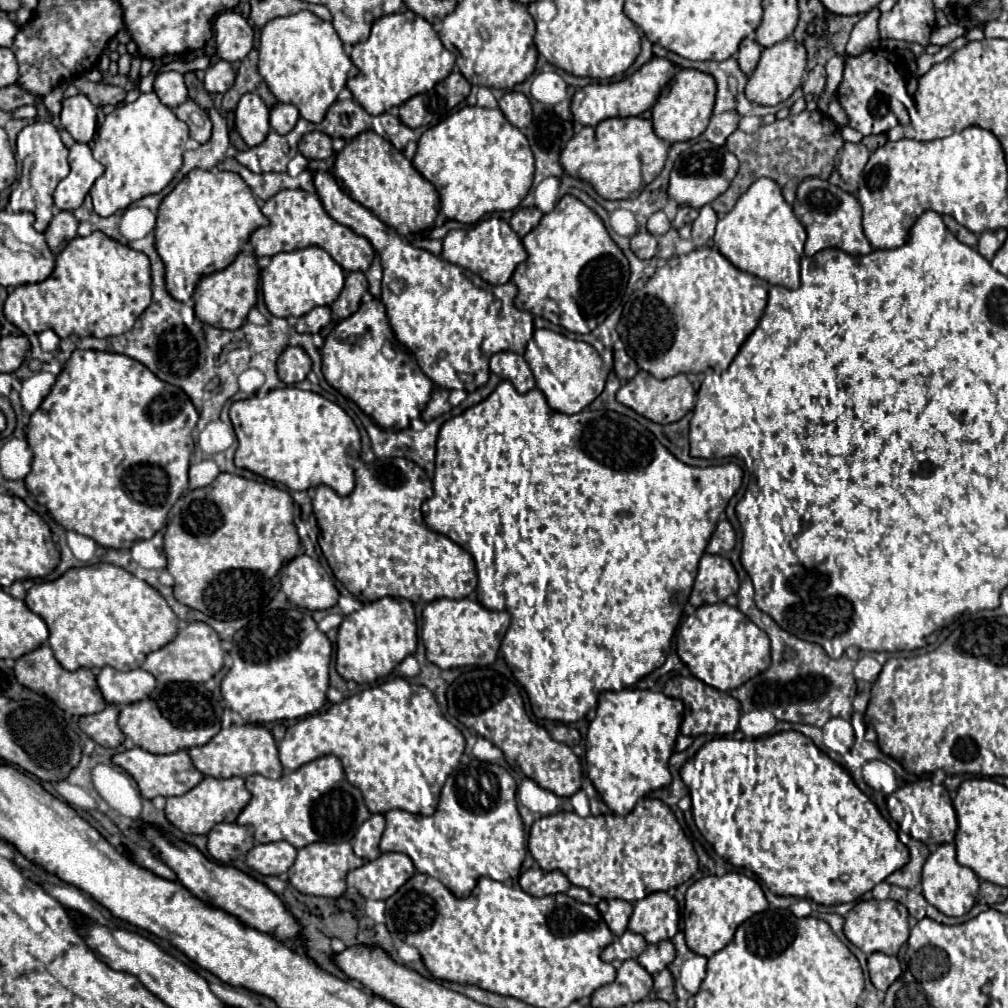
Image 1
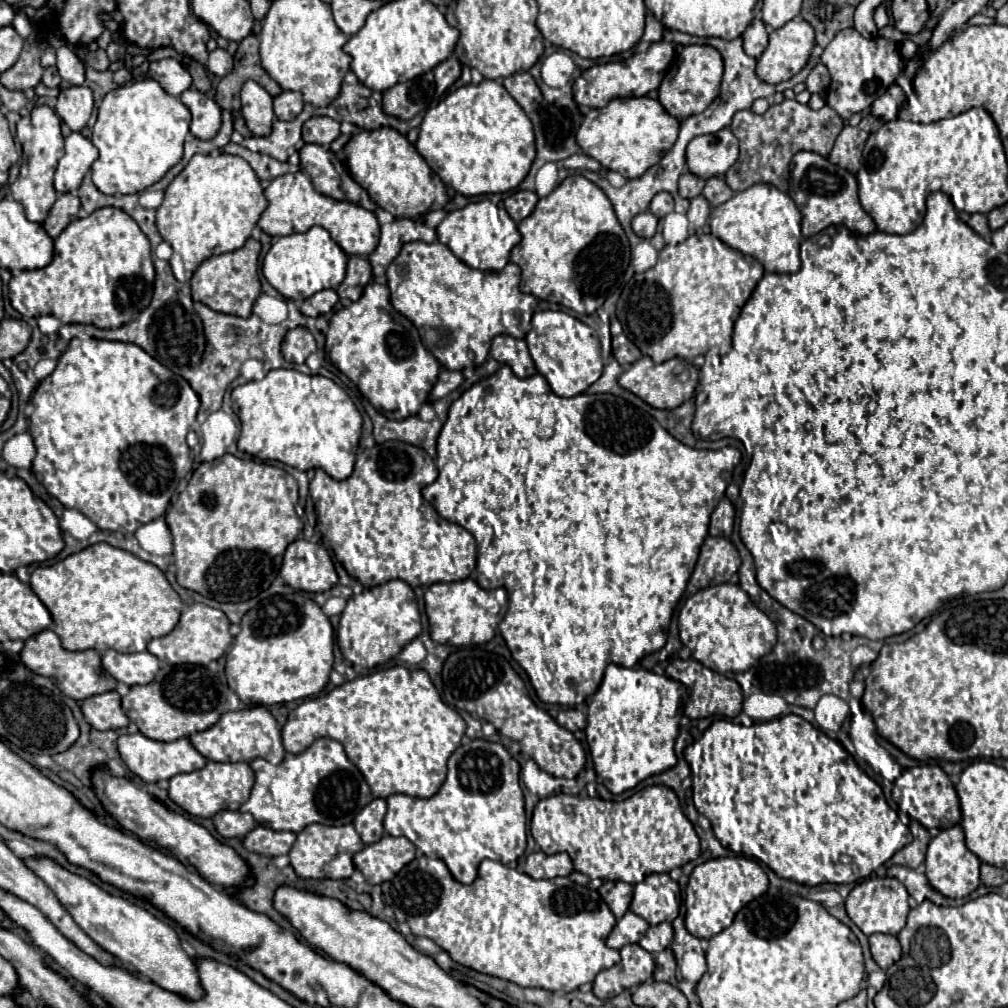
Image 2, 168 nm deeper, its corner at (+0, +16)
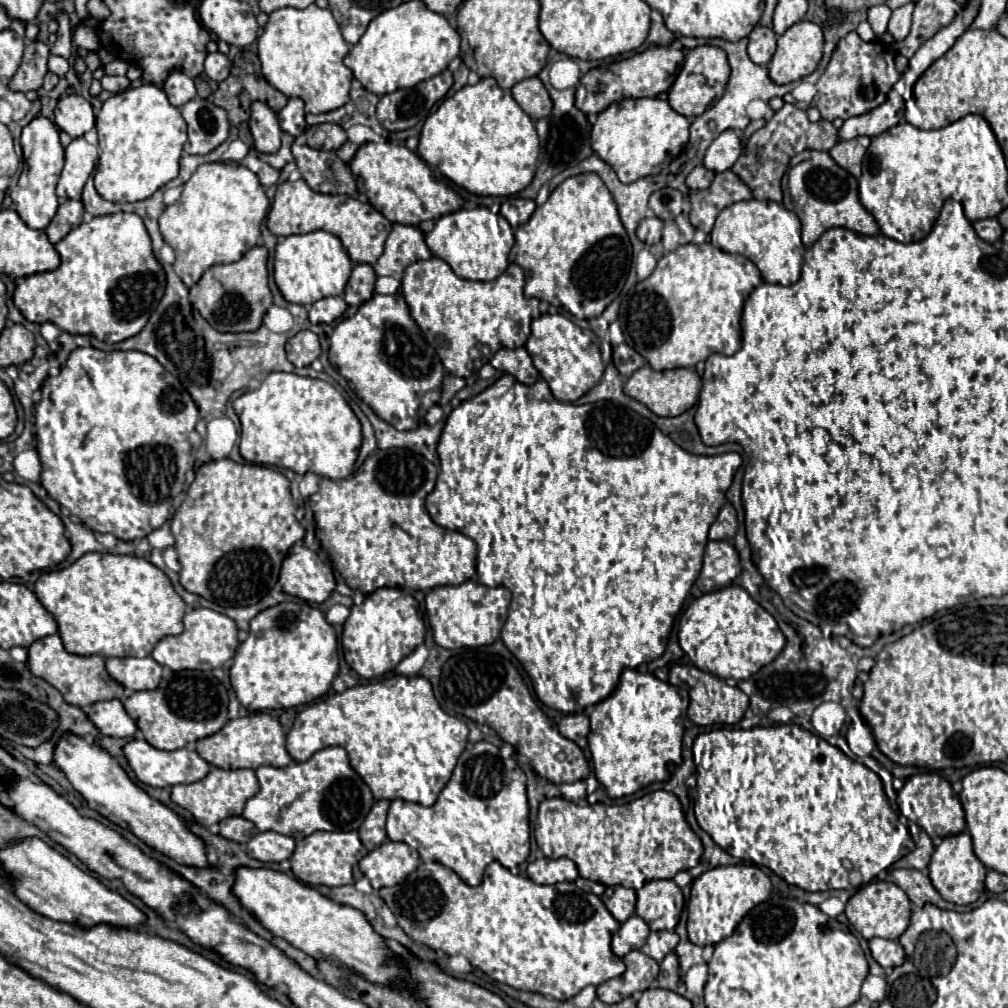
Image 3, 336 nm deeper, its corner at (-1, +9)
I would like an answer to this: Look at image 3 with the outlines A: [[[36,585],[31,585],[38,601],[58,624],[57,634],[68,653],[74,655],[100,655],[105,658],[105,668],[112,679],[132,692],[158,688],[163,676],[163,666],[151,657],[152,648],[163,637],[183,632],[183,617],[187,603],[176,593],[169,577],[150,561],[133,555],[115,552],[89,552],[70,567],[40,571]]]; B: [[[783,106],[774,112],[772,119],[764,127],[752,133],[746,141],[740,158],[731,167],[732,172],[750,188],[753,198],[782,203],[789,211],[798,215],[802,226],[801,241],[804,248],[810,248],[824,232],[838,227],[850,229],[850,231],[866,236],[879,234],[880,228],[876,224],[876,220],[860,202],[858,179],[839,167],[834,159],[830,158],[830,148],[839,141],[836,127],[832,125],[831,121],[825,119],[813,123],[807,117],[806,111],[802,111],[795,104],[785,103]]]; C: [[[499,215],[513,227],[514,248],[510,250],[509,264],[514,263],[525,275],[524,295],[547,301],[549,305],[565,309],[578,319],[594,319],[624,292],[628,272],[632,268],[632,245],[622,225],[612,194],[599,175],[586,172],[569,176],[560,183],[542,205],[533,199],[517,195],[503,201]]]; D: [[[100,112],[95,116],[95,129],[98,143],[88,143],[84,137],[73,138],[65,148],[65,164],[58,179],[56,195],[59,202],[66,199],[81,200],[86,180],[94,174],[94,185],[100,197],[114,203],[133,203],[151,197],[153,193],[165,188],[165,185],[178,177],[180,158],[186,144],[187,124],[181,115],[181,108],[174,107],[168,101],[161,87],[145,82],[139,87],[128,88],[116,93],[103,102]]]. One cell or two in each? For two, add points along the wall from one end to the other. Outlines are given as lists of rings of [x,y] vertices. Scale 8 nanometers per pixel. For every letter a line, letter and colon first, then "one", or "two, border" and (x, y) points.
A: two, border (150, 656), (115, 656), (108, 657), (105, 660)
B: two, border (828, 152), (805, 149), (789, 161), (781, 177), (781, 202)
C: two, border (537, 206), (529, 218), (514, 230)
D: two, border (97, 144), (98, 158), (94, 172)

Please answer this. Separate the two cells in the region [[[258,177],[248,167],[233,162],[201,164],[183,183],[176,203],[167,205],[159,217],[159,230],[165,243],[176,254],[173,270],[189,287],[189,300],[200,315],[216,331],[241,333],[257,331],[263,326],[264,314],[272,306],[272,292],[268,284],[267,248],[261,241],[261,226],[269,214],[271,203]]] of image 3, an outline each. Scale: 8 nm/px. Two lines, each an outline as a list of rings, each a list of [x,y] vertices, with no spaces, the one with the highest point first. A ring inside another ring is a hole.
[[[212,162],[201,164],[183,183],[182,193],[176,203],[167,205],[159,217],[159,230],[165,243],[170,245],[176,254],[173,270],[186,287],[193,287],[212,265],[234,263],[242,259],[247,251],[259,245],[261,226],[269,214],[271,203],[266,196],[265,188],[258,177],[248,167],[233,162]]]
[[[262,244],[252,247],[250,251],[247,251],[242,259],[234,261],[234,263],[219,263],[219,265],[212,265],[208,270],[202,274],[200,280],[196,282],[189,289],[190,295],[189,300],[200,315],[204,317],[208,323],[216,331],[227,332],[227,333],[241,333],[257,331],[260,326],[263,326],[264,314],[266,310],[272,306],[272,292],[268,284],[268,269],[267,263],[269,252],[267,248]]]

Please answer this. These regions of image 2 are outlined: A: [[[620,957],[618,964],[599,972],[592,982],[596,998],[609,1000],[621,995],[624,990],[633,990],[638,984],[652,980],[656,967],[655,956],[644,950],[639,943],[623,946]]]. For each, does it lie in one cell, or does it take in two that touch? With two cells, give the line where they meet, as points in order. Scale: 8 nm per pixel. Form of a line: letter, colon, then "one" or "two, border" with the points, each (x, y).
A: one

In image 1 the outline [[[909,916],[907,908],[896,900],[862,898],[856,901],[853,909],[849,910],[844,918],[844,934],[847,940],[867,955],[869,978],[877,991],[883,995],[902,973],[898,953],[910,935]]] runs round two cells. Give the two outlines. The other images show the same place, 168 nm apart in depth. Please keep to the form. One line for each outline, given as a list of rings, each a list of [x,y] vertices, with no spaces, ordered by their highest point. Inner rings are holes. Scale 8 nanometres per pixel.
[[[862,898],[856,901],[853,909],[846,914],[844,934],[847,940],[867,957],[873,952],[883,952],[888,956],[898,955],[910,935],[909,916],[907,908],[896,900],[865,900]]]
[[[873,952],[869,955],[867,968],[873,986],[883,995],[902,973],[898,955],[888,956],[883,952]]]

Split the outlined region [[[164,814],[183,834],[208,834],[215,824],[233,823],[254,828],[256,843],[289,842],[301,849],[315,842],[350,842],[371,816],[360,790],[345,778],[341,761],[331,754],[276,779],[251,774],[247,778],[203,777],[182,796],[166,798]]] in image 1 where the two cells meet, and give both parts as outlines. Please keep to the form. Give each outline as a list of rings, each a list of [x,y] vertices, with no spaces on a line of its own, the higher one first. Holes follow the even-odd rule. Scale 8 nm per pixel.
[[[331,754],[298,768],[284,771],[276,779],[251,774],[245,779],[251,799],[237,816],[236,824],[254,828],[256,843],[289,842],[301,849],[315,842],[350,842],[371,816],[360,790],[345,778],[341,761]]]
[[[203,777],[197,786],[182,796],[167,797],[164,814],[169,822],[183,834],[208,834],[215,824],[236,822],[237,816],[247,806],[251,793],[247,791],[245,779]]]

